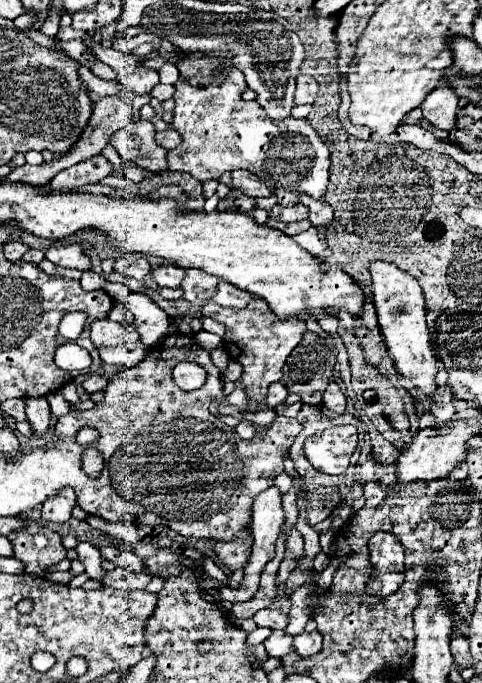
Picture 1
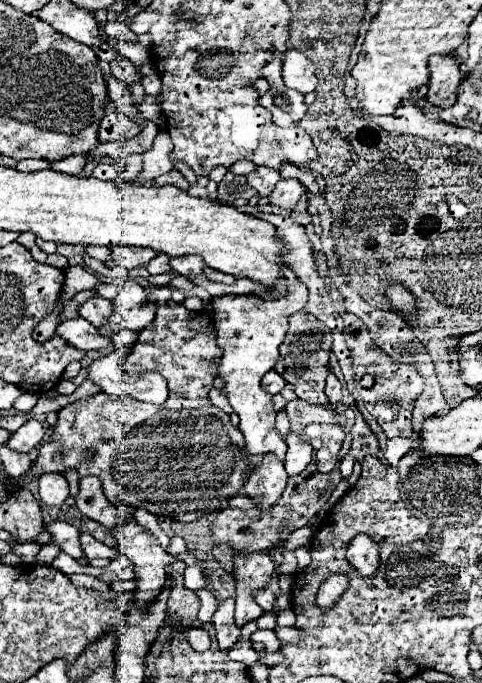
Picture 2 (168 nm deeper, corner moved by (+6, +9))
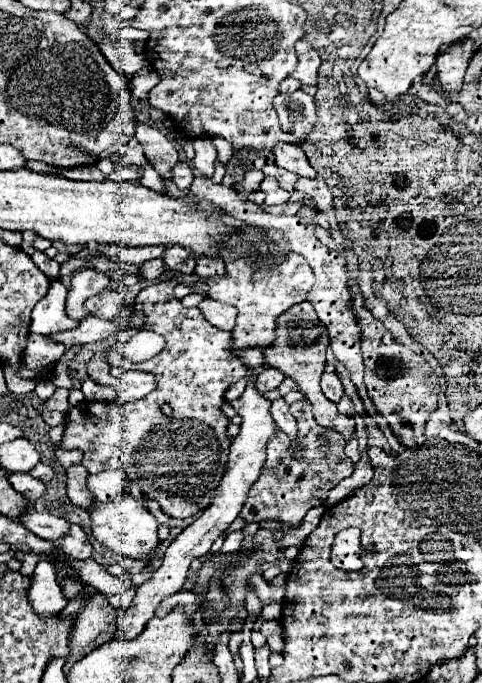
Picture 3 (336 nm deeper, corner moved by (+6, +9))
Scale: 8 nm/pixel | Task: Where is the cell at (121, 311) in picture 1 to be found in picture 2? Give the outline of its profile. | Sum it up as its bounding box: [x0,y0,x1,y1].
[95,284,119,302]

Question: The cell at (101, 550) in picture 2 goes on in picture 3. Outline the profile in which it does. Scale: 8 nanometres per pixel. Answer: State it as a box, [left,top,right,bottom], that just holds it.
[57,524,93,560]

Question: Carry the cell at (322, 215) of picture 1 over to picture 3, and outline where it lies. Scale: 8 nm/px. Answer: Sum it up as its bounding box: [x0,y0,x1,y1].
[273,142,315,178]

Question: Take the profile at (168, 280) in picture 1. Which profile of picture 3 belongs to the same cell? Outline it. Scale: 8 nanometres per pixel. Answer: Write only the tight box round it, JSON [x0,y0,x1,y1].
[139,258,165,280]

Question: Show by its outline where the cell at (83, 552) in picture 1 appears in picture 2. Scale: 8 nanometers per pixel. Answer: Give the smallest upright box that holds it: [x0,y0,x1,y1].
[47,522,85,558]

